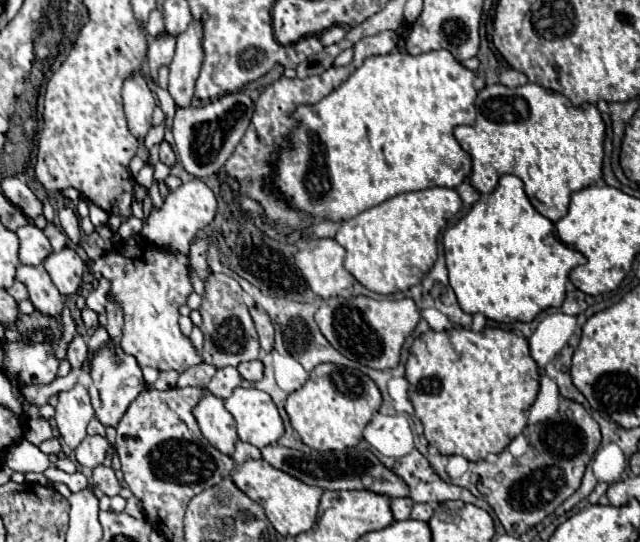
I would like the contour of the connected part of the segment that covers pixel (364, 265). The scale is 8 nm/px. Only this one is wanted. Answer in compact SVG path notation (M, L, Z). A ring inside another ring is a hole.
M431 187L425 191L401 193L381 205L365 209L341 223L335 241L347 251L345 269L369 291L393 295L421 283L437 259L437 235L447 225L449 213L457 213L461 199L457 191Z

